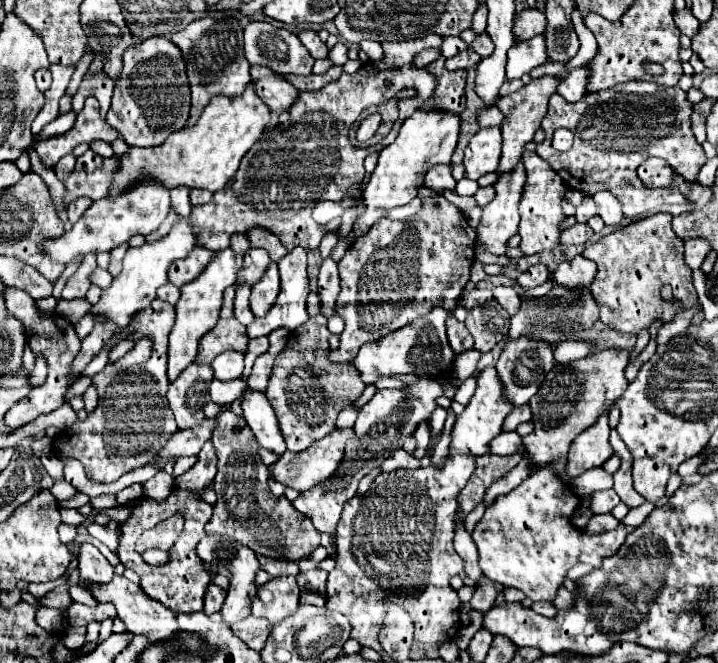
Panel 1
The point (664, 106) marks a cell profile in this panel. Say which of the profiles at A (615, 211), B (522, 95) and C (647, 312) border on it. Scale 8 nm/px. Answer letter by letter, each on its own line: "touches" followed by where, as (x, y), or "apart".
A: touches (616, 197)
B: touches (546, 109)
C: touches (642, 216)

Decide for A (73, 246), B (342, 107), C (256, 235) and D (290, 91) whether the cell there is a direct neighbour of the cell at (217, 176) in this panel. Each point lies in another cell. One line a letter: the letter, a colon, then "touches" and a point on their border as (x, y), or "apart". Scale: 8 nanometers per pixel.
A: touches (140, 182)
B: touches (241, 159)
C: apart
D: touches (260, 98)

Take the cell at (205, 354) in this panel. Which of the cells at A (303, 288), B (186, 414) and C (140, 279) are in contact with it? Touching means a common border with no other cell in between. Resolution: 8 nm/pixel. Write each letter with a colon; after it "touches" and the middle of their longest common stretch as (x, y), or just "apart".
A: touches (247, 332)
B: touches (202, 364)
C: apart

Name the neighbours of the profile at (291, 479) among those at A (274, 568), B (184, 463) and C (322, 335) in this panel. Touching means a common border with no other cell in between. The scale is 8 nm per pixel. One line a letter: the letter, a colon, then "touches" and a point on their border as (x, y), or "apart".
A: apart
B: apart
C: touches (310, 444)

